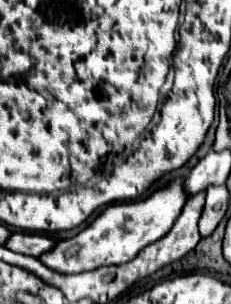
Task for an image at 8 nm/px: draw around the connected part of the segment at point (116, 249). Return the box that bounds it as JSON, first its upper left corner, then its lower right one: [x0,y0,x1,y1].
[40,177,186,273]

